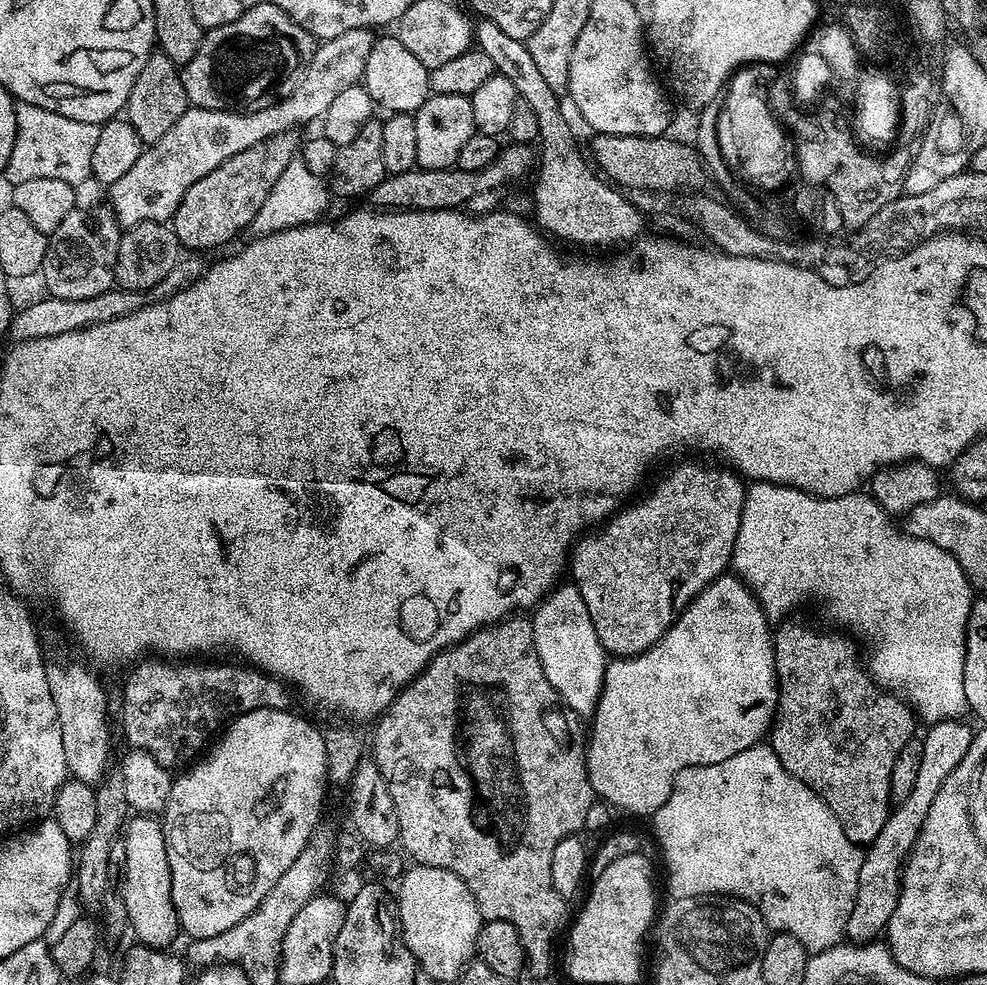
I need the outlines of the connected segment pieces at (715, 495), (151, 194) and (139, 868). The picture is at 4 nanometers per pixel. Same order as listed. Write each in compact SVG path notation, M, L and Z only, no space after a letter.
M674 465L641 500L633 499L599 530L589 531L576 541L570 553L570 576L572 572L571 579L582 594L582 602L586 602L586 610L590 610L605 653L623 658L653 648L692 599L707 584L725 575L732 563L738 522L742 522L746 484L735 471L719 467Z
M359 28L346 30L346 34L338 34L338 38L323 41L304 71L304 77L296 84L296 89L265 108L253 112L223 112L213 108L188 107L182 118L178 118L178 122L174 122L174 126L158 142L147 145L141 151L138 162L130 166L129 172L107 189L116 221L124 228L151 220L171 221L186 190L190 190L198 178L206 178L210 170L222 166L222 162L234 154L250 150L254 142L262 142L264 138L291 128L299 129L300 124L308 124L311 120L319 121L326 106L334 102L338 93L346 90L346 86L363 81L373 39L369 29Z
M133 815L127 821L122 839L126 846L126 878L122 885L122 891L124 891L122 907L128 915L131 935L136 935L135 939L139 943L148 945L150 942L154 942L156 930L175 930L179 933L181 931L180 919L176 917L176 907L172 901L172 879L170 878L170 862L166 854L163 823L156 816Z

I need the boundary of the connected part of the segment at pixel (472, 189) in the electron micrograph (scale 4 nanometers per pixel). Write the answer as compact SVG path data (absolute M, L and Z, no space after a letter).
M508 142L501 147L500 153L486 166L477 172L462 170L458 167L443 168L442 170L426 170L417 167L411 172L393 172L385 175L378 186L370 193L375 207L380 210L407 210L417 212L418 210L442 210L443 208L463 209L474 198L474 194L482 194L482 190L504 188L511 180L524 176L528 171L533 171L538 156L527 144Z

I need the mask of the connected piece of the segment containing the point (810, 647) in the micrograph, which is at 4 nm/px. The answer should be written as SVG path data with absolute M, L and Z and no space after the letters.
M796 618L785 619L777 627L781 628L774 632L772 649L780 696L776 700L776 714L770 729L770 747L789 774L802 781L807 788L813 788L820 800L830 806L846 838L855 844L867 846L878 838L878 830L886 822L890 811L890 774L894 774L898 754L902 754L902 750L914 738L915 732L912 731L918 725L918 720L899 695L885 690L872 679L862 663L861 649L851 635L839 631L815 632L792 619Z

